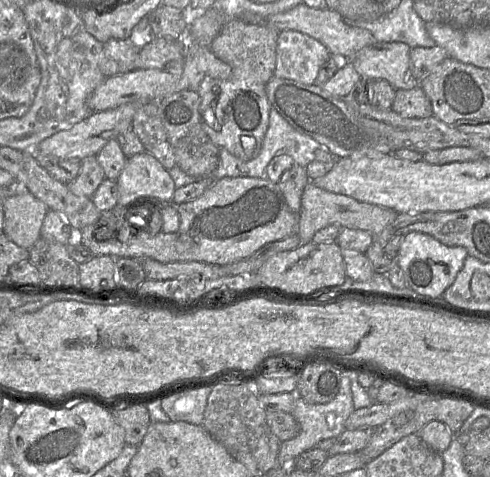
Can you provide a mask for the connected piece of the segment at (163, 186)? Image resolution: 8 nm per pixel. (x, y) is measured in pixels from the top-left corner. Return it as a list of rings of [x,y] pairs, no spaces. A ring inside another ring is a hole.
[[[146,151],[127,159],[116,182],[118,207],[128,206],[125,218],[129,217],[132,221],[132,214],[146,204],[142,202],[143,198],[155,198],[156,204],[159,201],[171,201],[176,190],[169,172]],[[135,204],[137,207],[131,209]]]

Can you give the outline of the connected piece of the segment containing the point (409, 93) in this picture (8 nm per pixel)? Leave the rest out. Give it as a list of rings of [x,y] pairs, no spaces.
[[[419,86],[413,89],[397,90],[391,109],[407,118],[433,116],[431,101]]]

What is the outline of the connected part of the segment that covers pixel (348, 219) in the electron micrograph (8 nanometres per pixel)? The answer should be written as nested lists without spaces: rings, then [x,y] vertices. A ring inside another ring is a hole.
[[[311,181],[304,188],[301,201],[297,234],[302,244],[311,242],[316,232],[332,224],[338,224],[344,228],[365,230],[376,236],[391,224],[398,215],[392,209],[363,203],[350,196],[329,192]]]

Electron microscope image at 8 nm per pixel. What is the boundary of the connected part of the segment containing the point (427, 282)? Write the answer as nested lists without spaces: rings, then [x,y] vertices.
[[[409,232],[401,242],[396,262],[403,271],[405,283],[411,289],[419,295],[436,299],[442,298],[444,291],[453,284],[468,255],[464,247],[447,246],[431,235]]]

